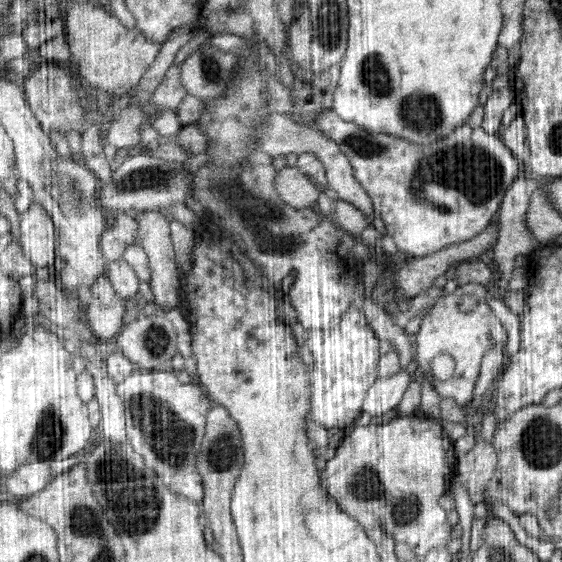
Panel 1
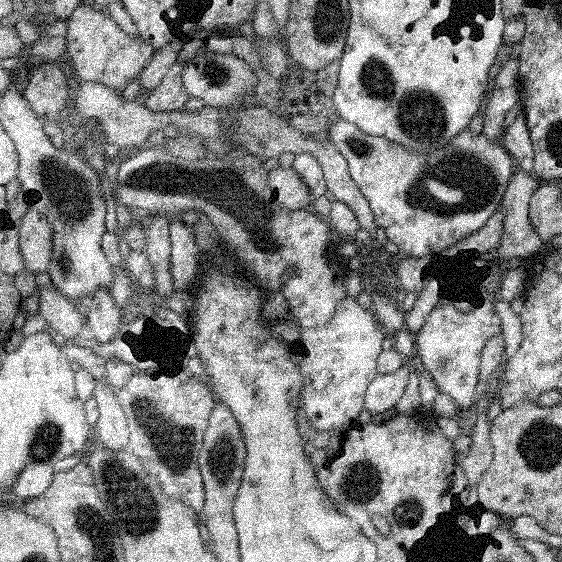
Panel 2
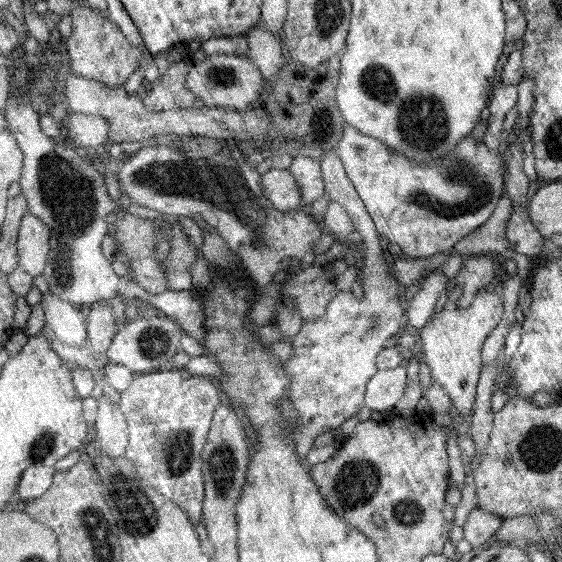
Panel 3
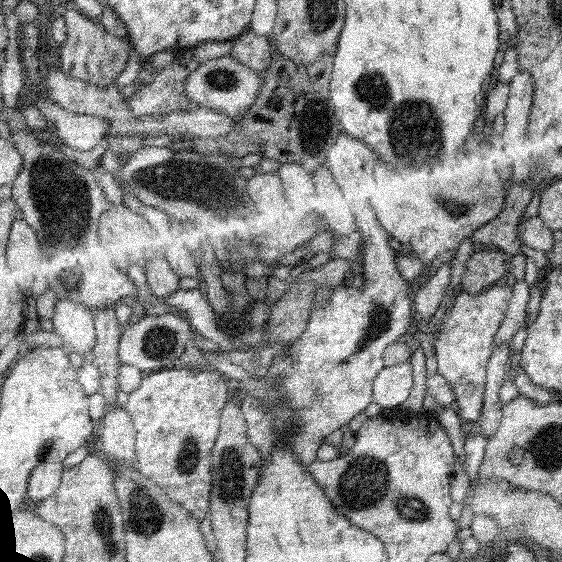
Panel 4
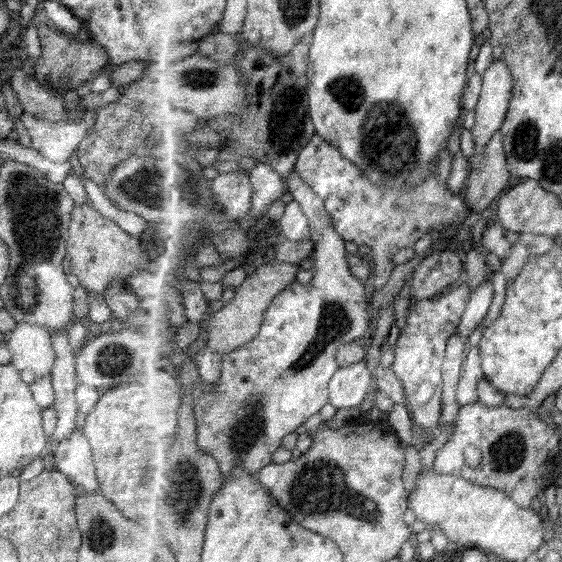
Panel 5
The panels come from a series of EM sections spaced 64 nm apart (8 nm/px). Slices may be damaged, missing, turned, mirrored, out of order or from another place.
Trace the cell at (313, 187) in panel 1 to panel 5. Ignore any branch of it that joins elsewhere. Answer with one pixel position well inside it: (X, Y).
(234, 191)

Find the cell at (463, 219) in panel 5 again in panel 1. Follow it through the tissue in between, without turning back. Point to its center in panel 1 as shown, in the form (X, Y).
(433, 197)

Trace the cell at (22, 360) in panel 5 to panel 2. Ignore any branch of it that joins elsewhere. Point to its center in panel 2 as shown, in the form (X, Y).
(63, 314)

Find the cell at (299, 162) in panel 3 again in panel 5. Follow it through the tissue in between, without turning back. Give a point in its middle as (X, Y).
(269, 186)

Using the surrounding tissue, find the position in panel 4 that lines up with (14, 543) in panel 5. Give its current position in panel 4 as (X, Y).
(58, 528)

